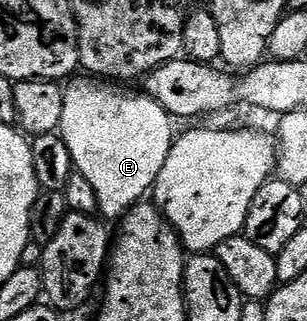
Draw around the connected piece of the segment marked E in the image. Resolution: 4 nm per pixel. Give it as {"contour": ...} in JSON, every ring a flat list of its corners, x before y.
{"contour":[[100,78,84,79,88,80,73,79,64,88,64,109,58,132,64,137,70,150,75,171,82,173,89,180,90,186,94,186,94,194,98,194,99,215,116,222,135,204,141,203,147,197,144,196,147,192,149,195,155,189,158,174,162,174,162,166,166,166,166,158,172,149,174,120,150,95,141,94,139,91,127,92,124,89,127,87,116,82,105,82]]}

